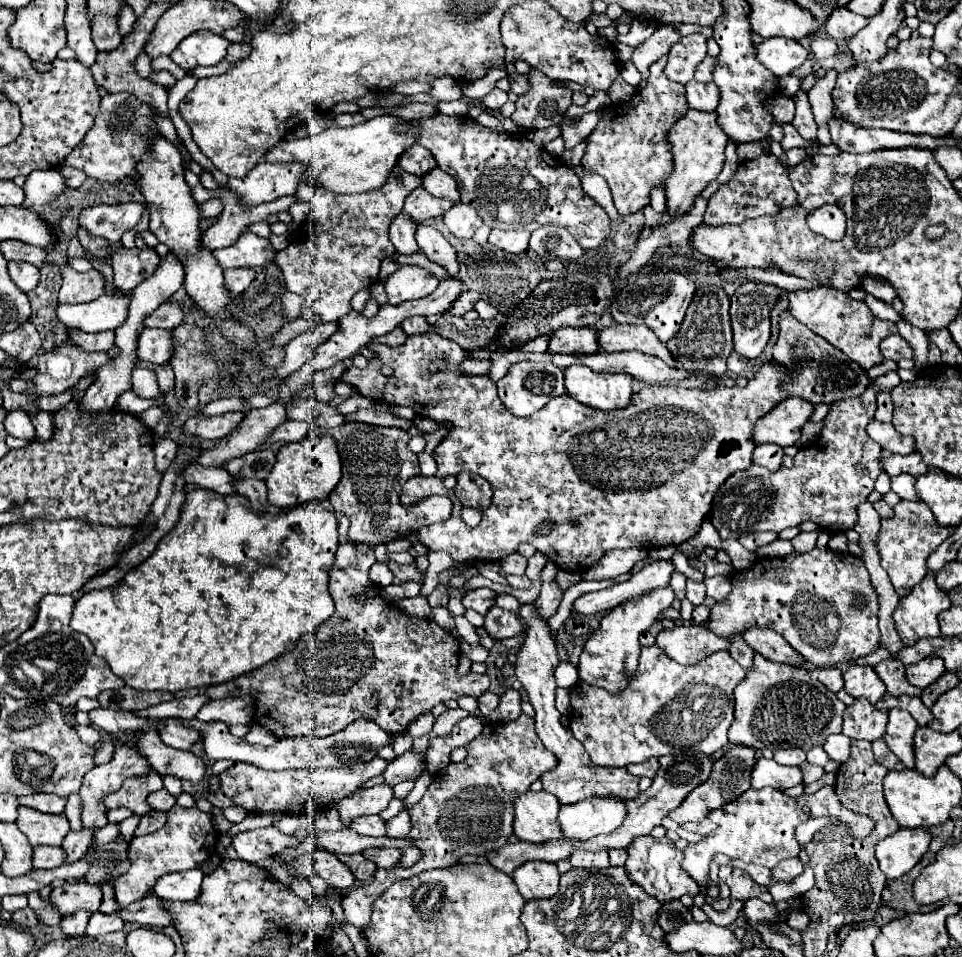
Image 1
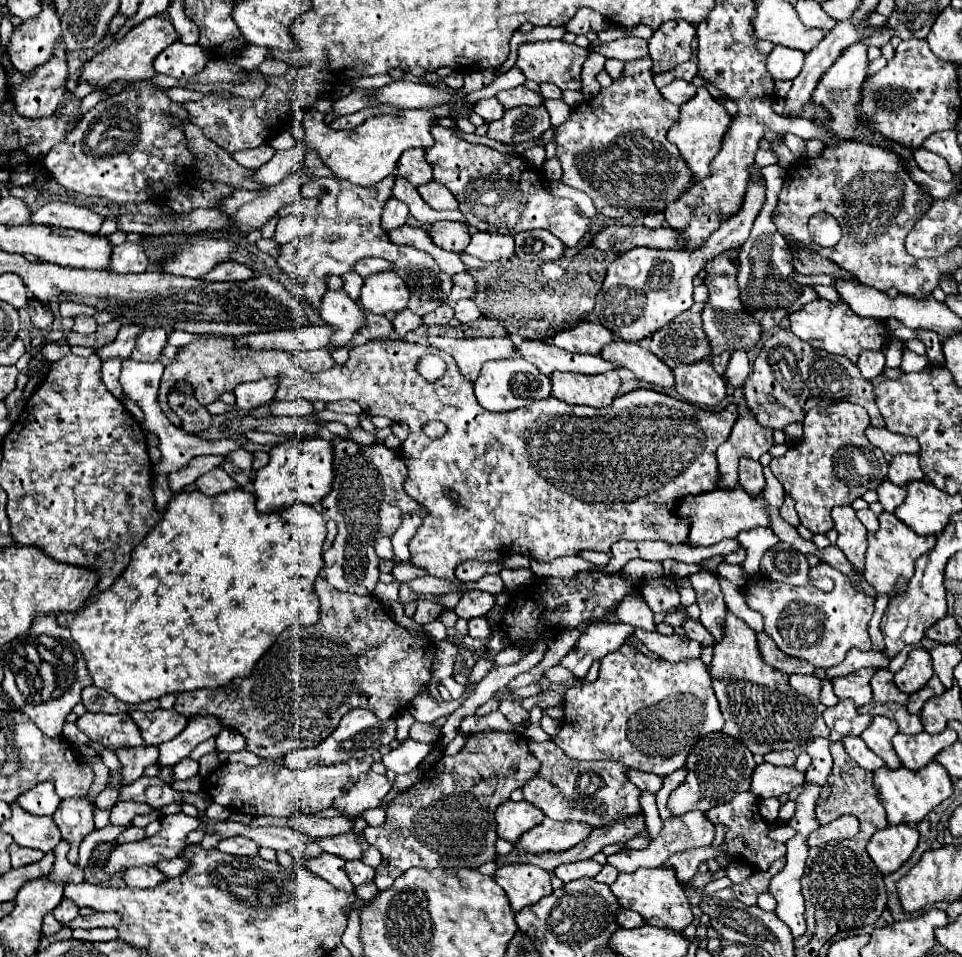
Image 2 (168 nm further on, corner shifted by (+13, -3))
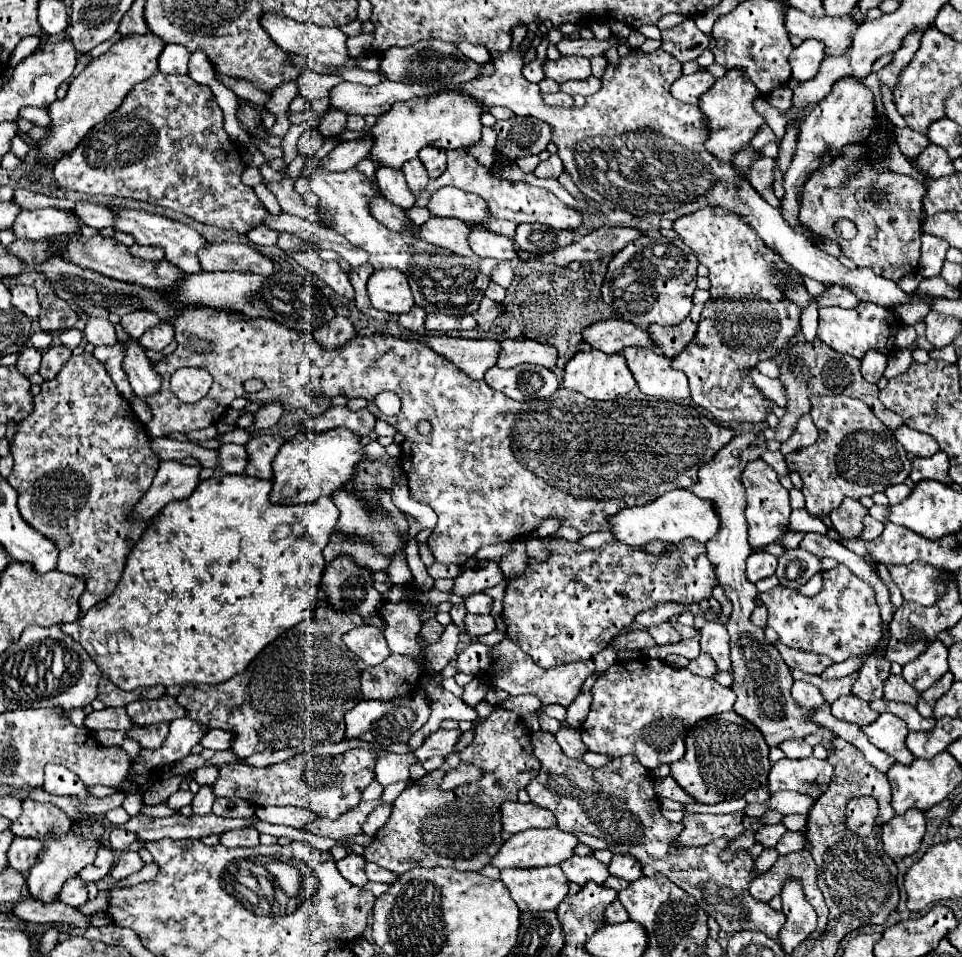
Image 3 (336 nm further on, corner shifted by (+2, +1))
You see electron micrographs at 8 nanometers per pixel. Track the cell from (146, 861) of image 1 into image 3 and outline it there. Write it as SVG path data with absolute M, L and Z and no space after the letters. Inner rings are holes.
M202 787L198 791L198 795L192 799L192 811L194 815L208 815L212 813L212 803L214 803L214 795L212 795L212 789L210 787Z

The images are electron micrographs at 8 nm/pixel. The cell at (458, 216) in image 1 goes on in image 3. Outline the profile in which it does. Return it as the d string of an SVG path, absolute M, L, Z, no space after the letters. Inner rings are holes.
M430 217L418 231L418 237L454 251L456 255L464 257L474 257L472 249L468 247L468 235L470 235L470 225L462 223L460 219L454 217Z

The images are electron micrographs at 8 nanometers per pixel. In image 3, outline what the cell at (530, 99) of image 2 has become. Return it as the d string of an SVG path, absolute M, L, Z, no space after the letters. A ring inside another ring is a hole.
M564 91L558 93L542 93L542 99L546 105L558 105L558 107L572 107L572 97L566 95Z

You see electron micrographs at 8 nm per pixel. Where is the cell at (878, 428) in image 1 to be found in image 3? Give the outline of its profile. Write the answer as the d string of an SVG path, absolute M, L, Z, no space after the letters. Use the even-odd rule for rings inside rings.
M900 425L898 429L894 429L894 437L914 457L930 457L938 453L938 443L928 433L910 429L906 425Z

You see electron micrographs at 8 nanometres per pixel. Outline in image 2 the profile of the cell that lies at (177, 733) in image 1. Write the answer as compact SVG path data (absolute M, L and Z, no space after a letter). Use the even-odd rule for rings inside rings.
M317 577L315 581L315 595L319 597L319 621L311 627L301 627L299 631L283 631L277 641L273 643L273 647L269 647L269 651L257 661L253 673L249 677L243 677L243 679L233 679L229 685L223 685L223 687L213 687L213 689L197 689L197 691L189 691L189 693L179 693L177 695L177 701L173 705L173 709L155 709L155 711L149 711L149 713L143 713L143 711L131 711L131 719L137 723L139 731L141 731L141 737L147 745L159 745L159 743L165 743L165 741L171 741L173 737L177 737L185 725L187 725L187 719L185 717L195 717L195 715L213 715L217 717L223 727L229 727L229 729L235 729L239 731L243 737L245 737L245 749L259 755L259 757L281 757L281 755L287 755L289 751L295 751L295 749L305 749L305 747L315 747L319 745L323 739L327 739L331 735L331 731L339 725L339 719L351 711L351 709L369 709L373 711L379 719L389 719L401 711L405 711L411 703L411 699L415 697L415 693L423 687L423 685L429 685L431 681L431 663L433 663L433 655L435 655L435 645L429 643L427 637L417 637L413 639L409 635L407 629L399 627L391 617L389 613L385 611L385 607L381 607L381 603L371 597L371 595L365 595L365 597L359 597L359 595L353 595L353 593L341 593L333 587L329 587L329 583L325 583L325 579Z

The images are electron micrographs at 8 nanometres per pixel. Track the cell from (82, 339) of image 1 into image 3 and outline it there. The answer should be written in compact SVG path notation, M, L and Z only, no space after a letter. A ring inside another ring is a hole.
M134 311L120 319L120 327L130 339L140 339L146 329L150 329L158 323L160 321L156 319L156 315L152 315L152 311Z

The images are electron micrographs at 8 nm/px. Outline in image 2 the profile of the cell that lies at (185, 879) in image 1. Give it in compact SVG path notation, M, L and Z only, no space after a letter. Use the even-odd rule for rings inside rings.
M131 867L129 871L121 873L121 879L125 881L127 887L147 889L147 887L155 887L155 885L163 883L167 877L155 867Z

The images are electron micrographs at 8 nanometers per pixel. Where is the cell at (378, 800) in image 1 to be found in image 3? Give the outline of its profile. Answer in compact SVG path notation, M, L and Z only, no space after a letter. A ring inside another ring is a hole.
M386 753L382 757L378 757L378 763L376 763L376 781L382 785L382 787L388 787L392 783L398 783L398 781L408 781L410 779L410 773L408 773L408 767L416 763L416 759L412 759L412 753L406 753L406 755L398 755L398 753Z

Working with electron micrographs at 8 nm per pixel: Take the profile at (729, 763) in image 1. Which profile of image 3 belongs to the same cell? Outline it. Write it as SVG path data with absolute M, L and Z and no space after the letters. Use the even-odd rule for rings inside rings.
M734 711L716 715L716 719L704 719L700 727L692 727L686 739L686 755L678 763L670 765L672 777L676 783L690 795L694 797L696 803L720 803L726 799L740 799L744 797L750 789L764 789L766 787L766 777L770 771L770 761L768 761L768 745L764 743L764 737L756 727L752 727L746 719L740 719Z

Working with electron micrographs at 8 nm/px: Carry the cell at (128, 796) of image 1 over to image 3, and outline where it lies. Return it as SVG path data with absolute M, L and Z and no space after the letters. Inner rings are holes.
M160 723L160 727L132 727L126 737L140 743L142 749L158 749L168 737L168 723Z

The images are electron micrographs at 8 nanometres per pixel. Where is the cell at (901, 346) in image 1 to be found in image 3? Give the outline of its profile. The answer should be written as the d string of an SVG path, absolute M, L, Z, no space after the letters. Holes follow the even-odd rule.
M868 351L864 355L864 359L862 359L862 375L864 375L864 379L868 379L870 383L878 383L884 369L886 369L886 365L888 365L888 359L886 359L884 353Z

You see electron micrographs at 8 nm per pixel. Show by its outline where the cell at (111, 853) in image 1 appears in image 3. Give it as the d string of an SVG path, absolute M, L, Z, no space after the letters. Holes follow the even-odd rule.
M176 791L176 793L172 793L172 795L166 799L166 805L168 805L170 809L178 811L180 807L184 807L184 805L190 805L192 797L194 797L194 795L192 795L190 791Z

